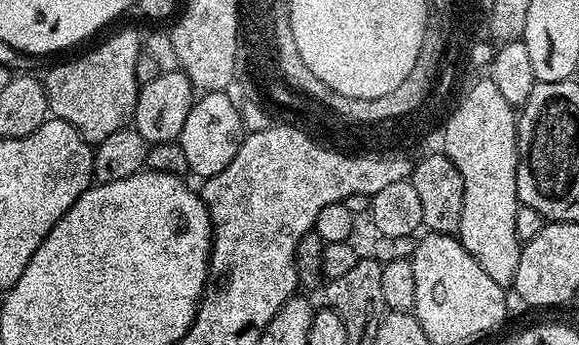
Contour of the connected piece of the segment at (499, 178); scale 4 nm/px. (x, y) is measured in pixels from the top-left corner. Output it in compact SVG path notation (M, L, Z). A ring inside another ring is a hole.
M489 78L470 85L463 100L457 106L458 116L450 124L441 128L443 134L442 151L461 170L461 178L465 182L465 206L461 206L461 226L457 238L477 258L481 270L497 282L504 290L510 289L515 283L517 262L521 241L517 234L517 210L520 206L517 194L517 162L519 161L519 146L517 143L517 112L501 95L501 90Z

